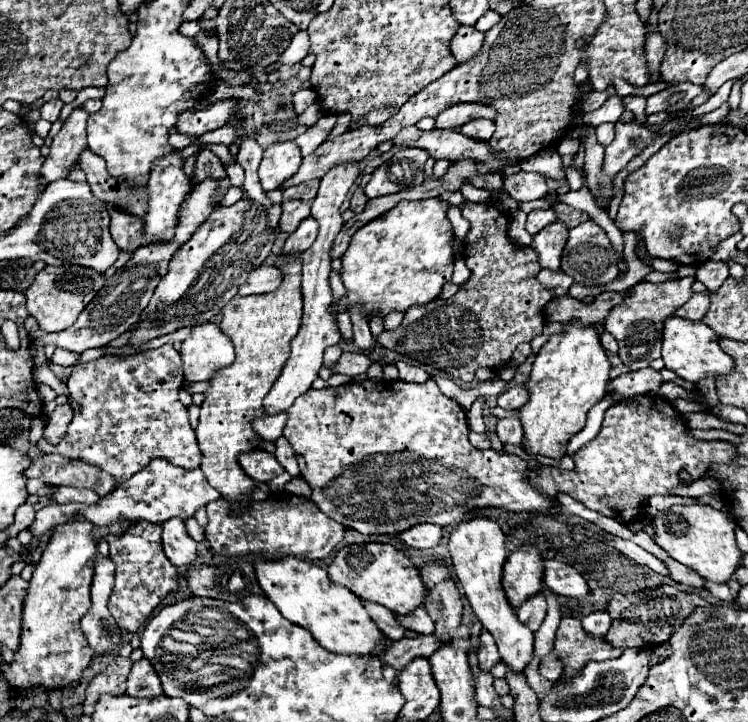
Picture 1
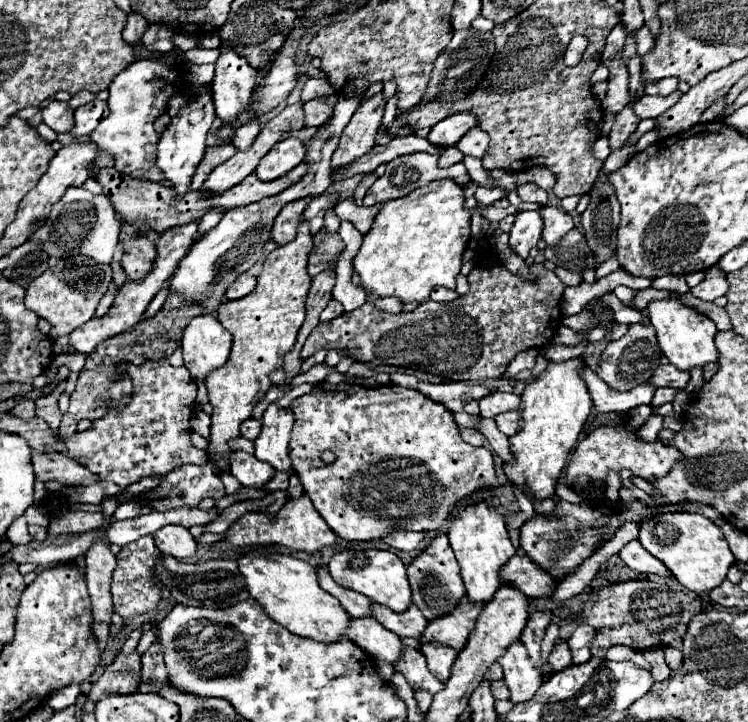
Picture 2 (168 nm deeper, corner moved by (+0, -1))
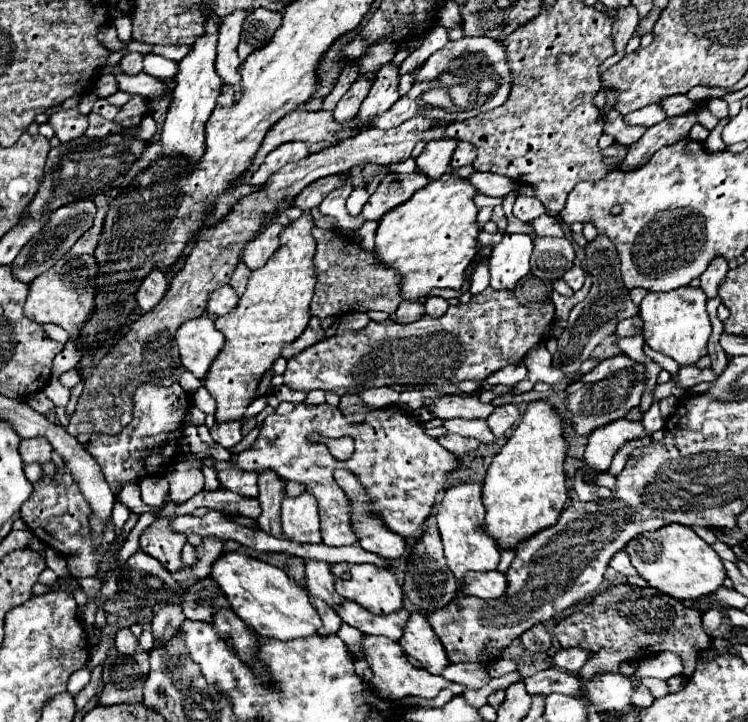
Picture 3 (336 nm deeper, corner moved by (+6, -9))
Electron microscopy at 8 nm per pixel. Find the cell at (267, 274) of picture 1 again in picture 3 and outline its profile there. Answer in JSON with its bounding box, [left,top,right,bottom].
[208,285,238,315]

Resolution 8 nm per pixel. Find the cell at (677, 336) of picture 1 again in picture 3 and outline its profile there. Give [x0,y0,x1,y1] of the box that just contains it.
[640,287,710,367]

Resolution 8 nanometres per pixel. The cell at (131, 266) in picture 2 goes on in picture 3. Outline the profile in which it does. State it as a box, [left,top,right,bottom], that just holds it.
[136,269,168,311]

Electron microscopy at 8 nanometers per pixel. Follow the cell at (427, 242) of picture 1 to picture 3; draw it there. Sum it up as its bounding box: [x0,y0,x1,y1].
[374,173,478,301]

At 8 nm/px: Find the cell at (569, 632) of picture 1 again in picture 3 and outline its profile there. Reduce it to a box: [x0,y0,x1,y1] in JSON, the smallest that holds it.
[642,679,668,697]

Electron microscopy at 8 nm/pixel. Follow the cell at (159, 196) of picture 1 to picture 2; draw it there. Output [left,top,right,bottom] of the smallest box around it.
[156,93,216,195]

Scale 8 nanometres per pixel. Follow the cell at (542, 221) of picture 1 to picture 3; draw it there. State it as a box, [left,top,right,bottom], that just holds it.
[490,233,532,289]

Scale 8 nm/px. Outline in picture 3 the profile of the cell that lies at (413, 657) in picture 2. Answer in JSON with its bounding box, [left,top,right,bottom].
[362,635,466,701]

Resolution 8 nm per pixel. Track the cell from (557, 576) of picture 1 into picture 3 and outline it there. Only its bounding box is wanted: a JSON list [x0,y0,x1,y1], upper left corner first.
[460,569,506,599]

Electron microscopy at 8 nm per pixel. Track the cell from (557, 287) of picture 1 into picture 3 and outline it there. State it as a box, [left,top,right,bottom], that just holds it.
[562,267,584,291]

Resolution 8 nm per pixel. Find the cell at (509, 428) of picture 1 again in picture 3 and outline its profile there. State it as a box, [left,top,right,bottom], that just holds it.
[488,403,520,437]

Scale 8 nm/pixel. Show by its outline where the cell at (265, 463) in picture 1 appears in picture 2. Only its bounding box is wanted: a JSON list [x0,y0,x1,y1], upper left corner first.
[228,451,274,489]

